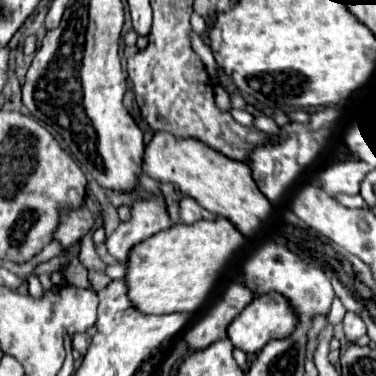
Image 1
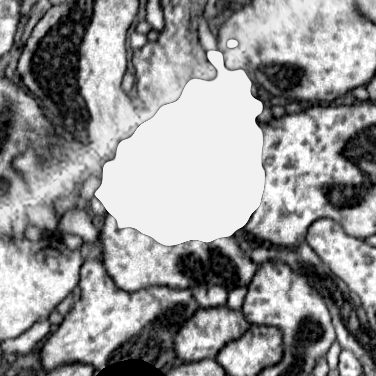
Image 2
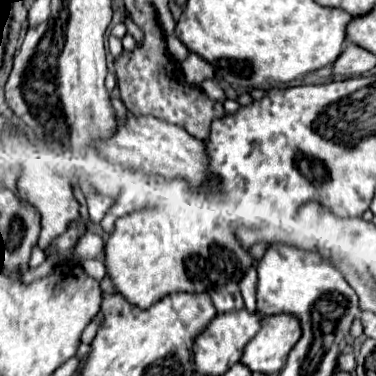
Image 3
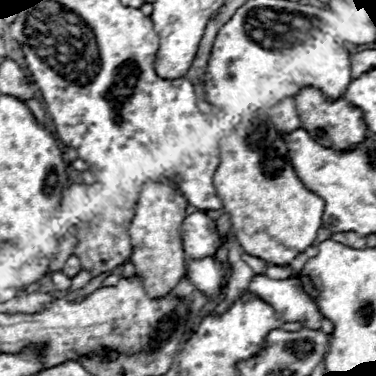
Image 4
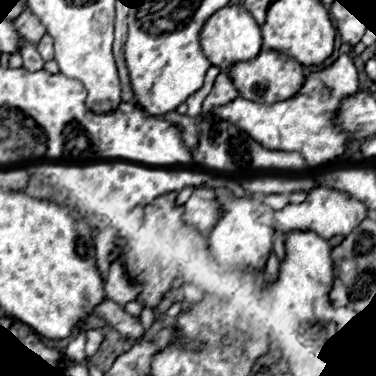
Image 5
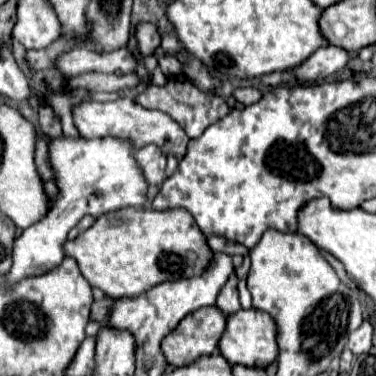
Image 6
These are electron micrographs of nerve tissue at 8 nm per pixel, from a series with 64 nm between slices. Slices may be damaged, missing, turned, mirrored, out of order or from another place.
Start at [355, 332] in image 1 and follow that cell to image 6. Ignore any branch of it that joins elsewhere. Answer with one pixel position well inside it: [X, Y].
[361, 341]

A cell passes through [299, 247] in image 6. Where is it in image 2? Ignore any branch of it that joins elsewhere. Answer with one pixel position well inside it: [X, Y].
[277, 297]

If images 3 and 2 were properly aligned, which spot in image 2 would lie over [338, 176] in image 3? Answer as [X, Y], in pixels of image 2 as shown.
[356, 202]

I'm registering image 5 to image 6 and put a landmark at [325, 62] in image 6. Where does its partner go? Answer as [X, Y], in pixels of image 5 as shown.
[9, 182]

